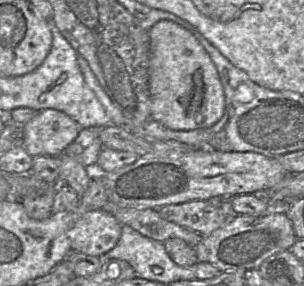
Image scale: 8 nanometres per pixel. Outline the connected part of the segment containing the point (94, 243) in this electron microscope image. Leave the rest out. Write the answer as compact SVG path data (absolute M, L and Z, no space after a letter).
M103 209L83 214L69 231L71 249L91 256L101 256L118 243L122 224Z

